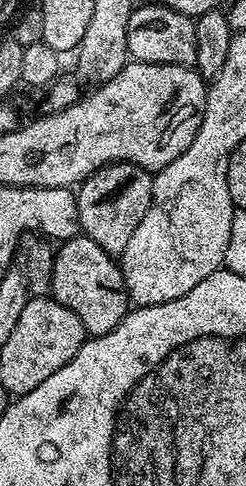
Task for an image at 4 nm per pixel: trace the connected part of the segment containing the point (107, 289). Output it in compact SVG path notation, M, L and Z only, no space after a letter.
M84 234L64 241L60 247L53 253L53 299L67 306L67 310L79 317L79 322L83 322L90 337L102 336L115 330L115 326L119 326L119 322L131 310L120 263L109 256L103 246L91 242L91 238Z

